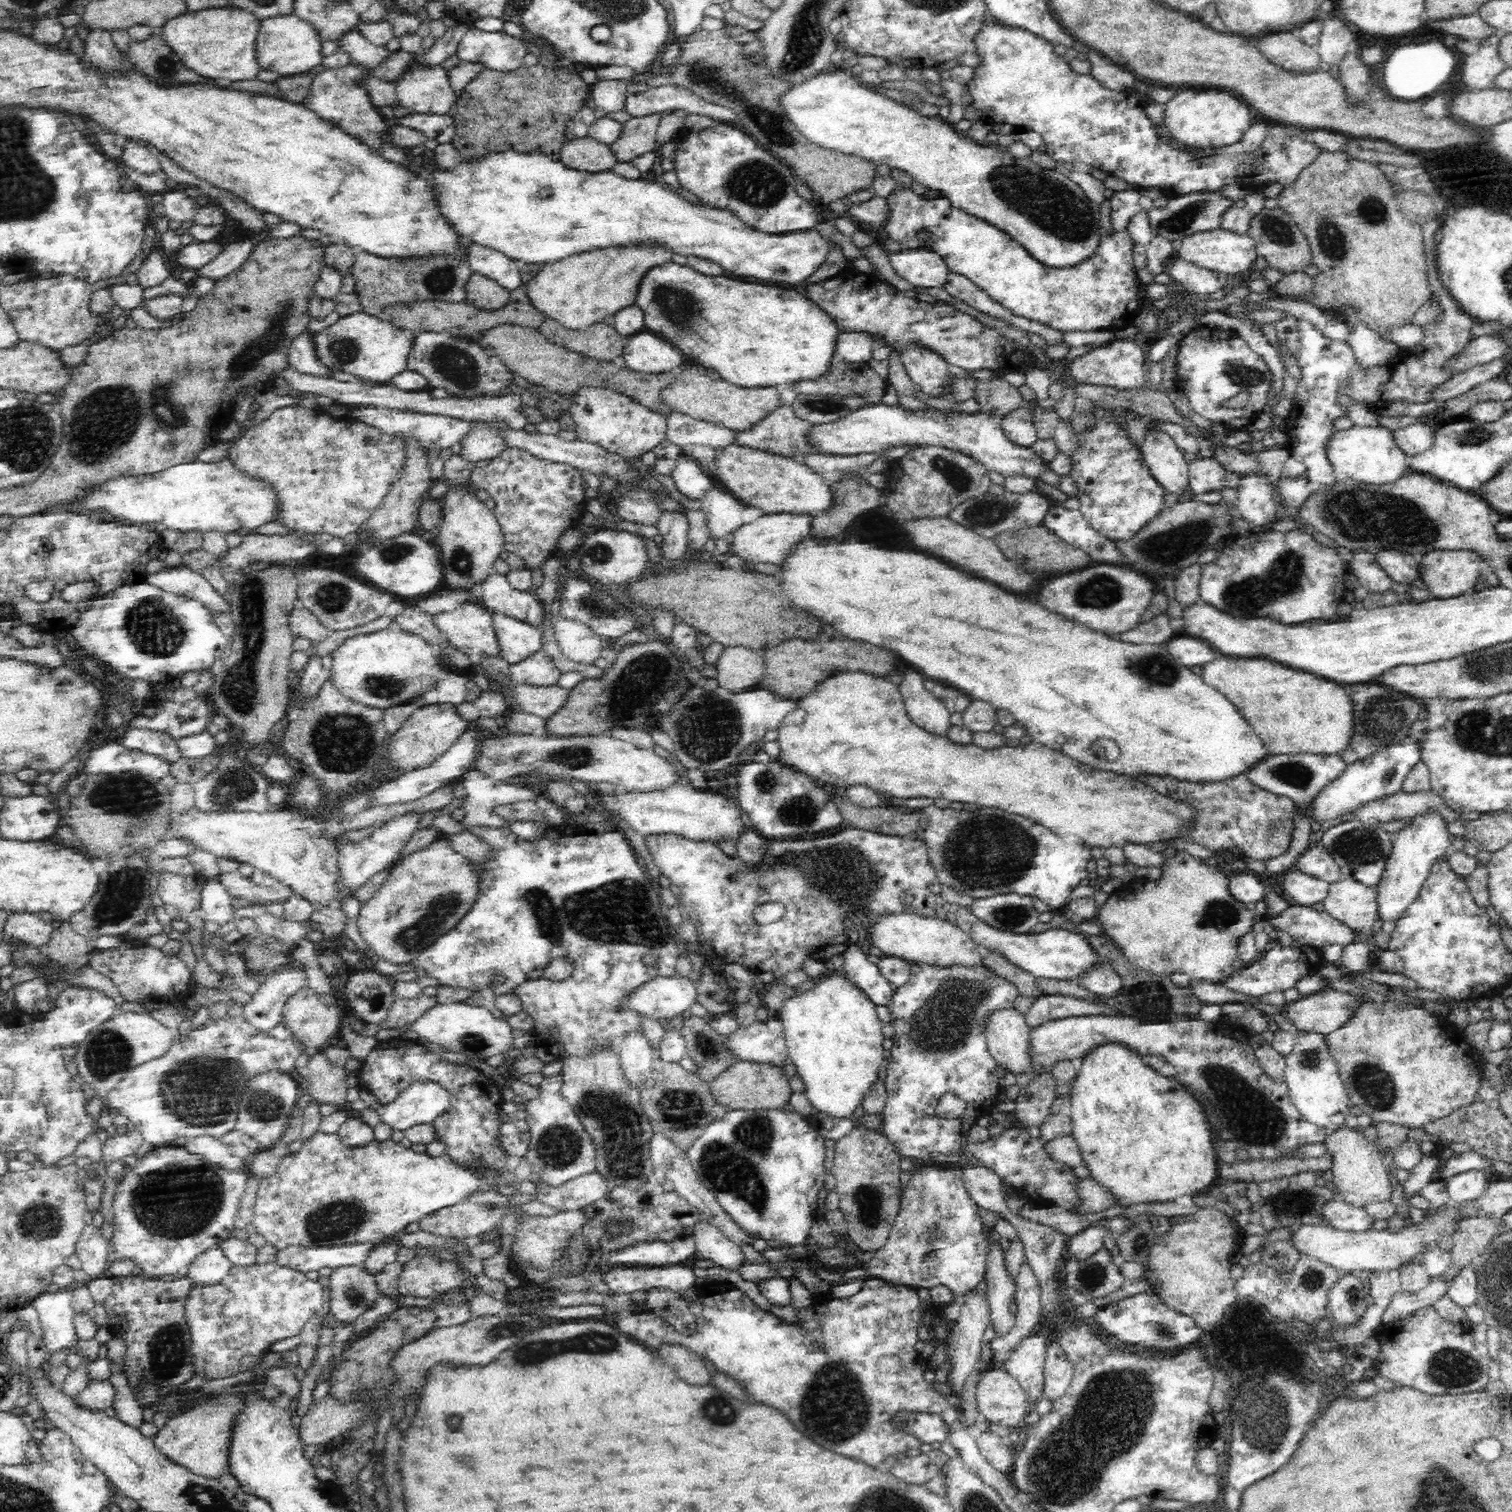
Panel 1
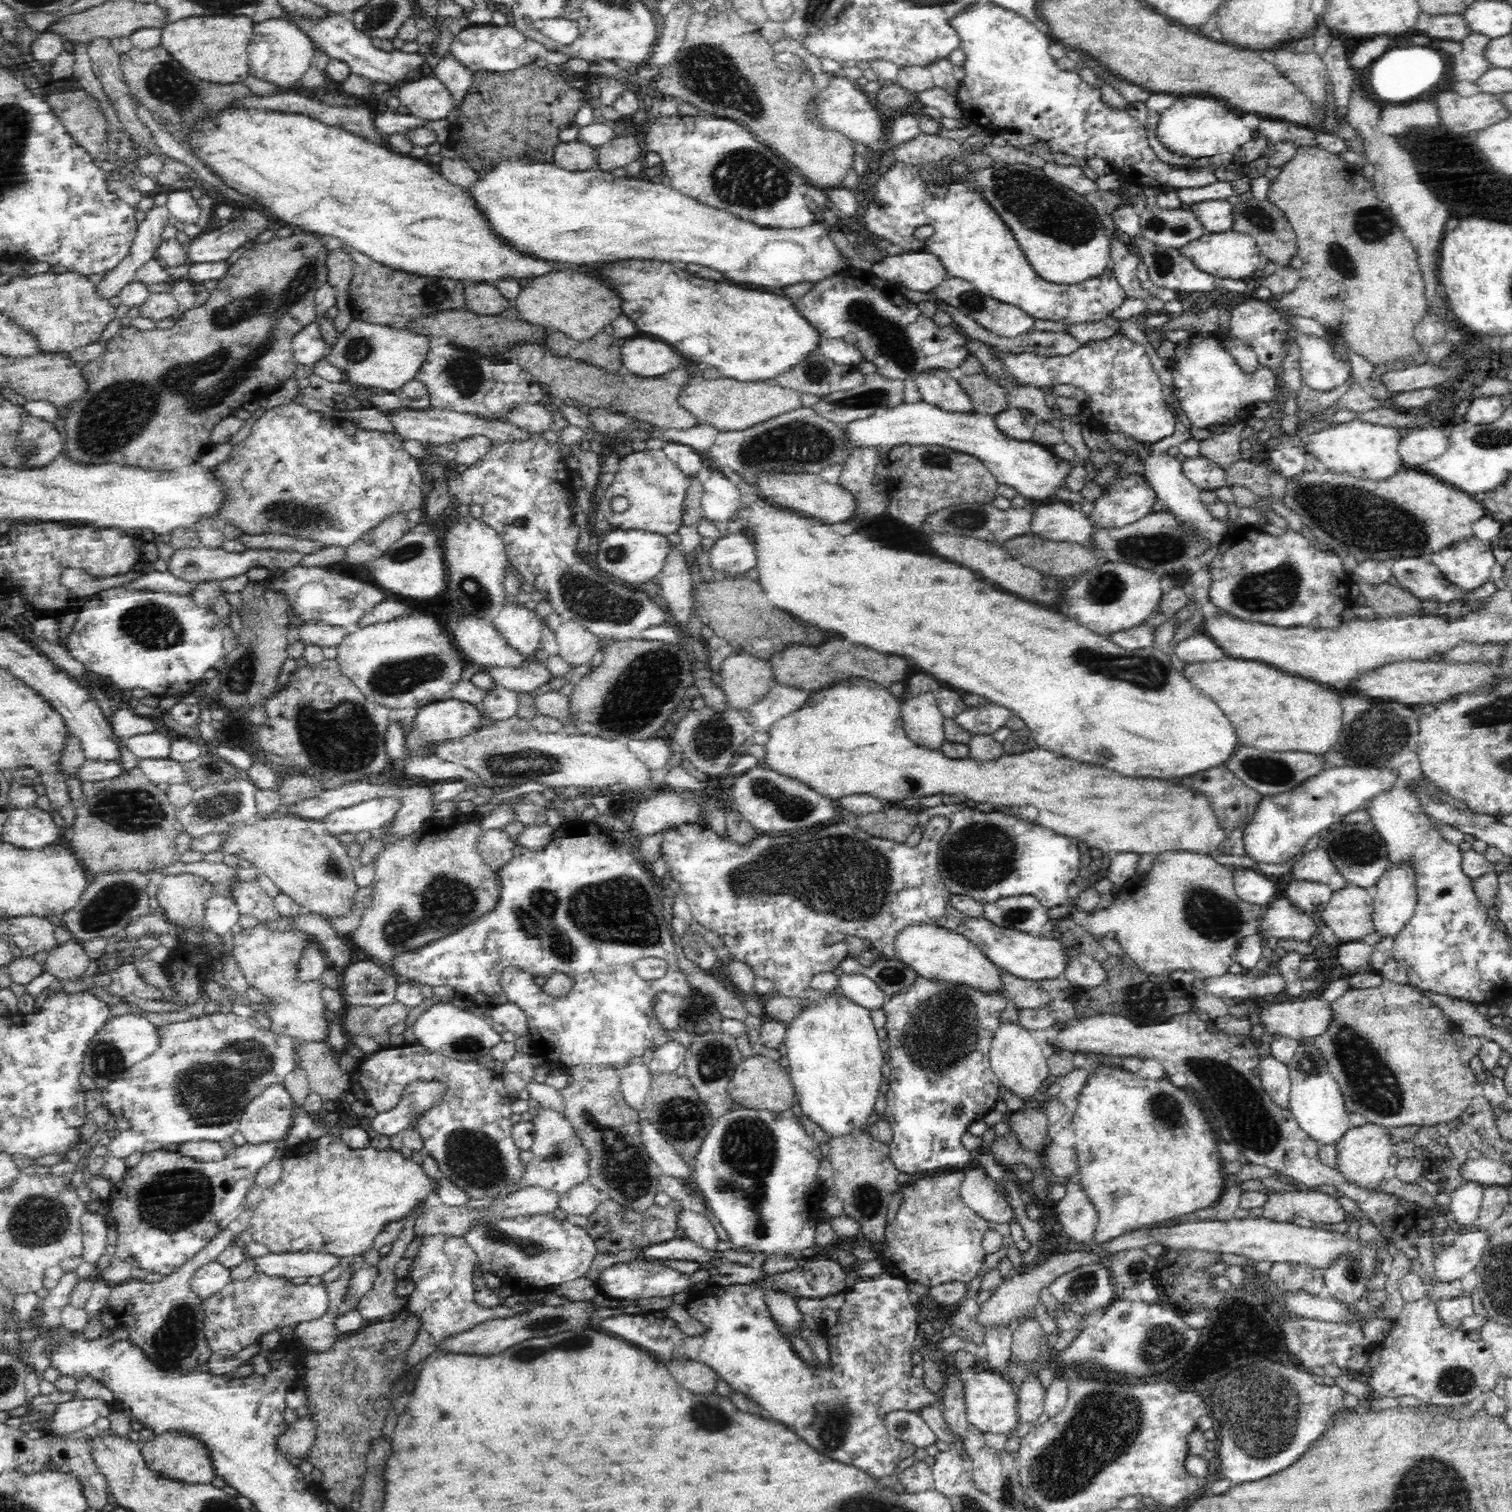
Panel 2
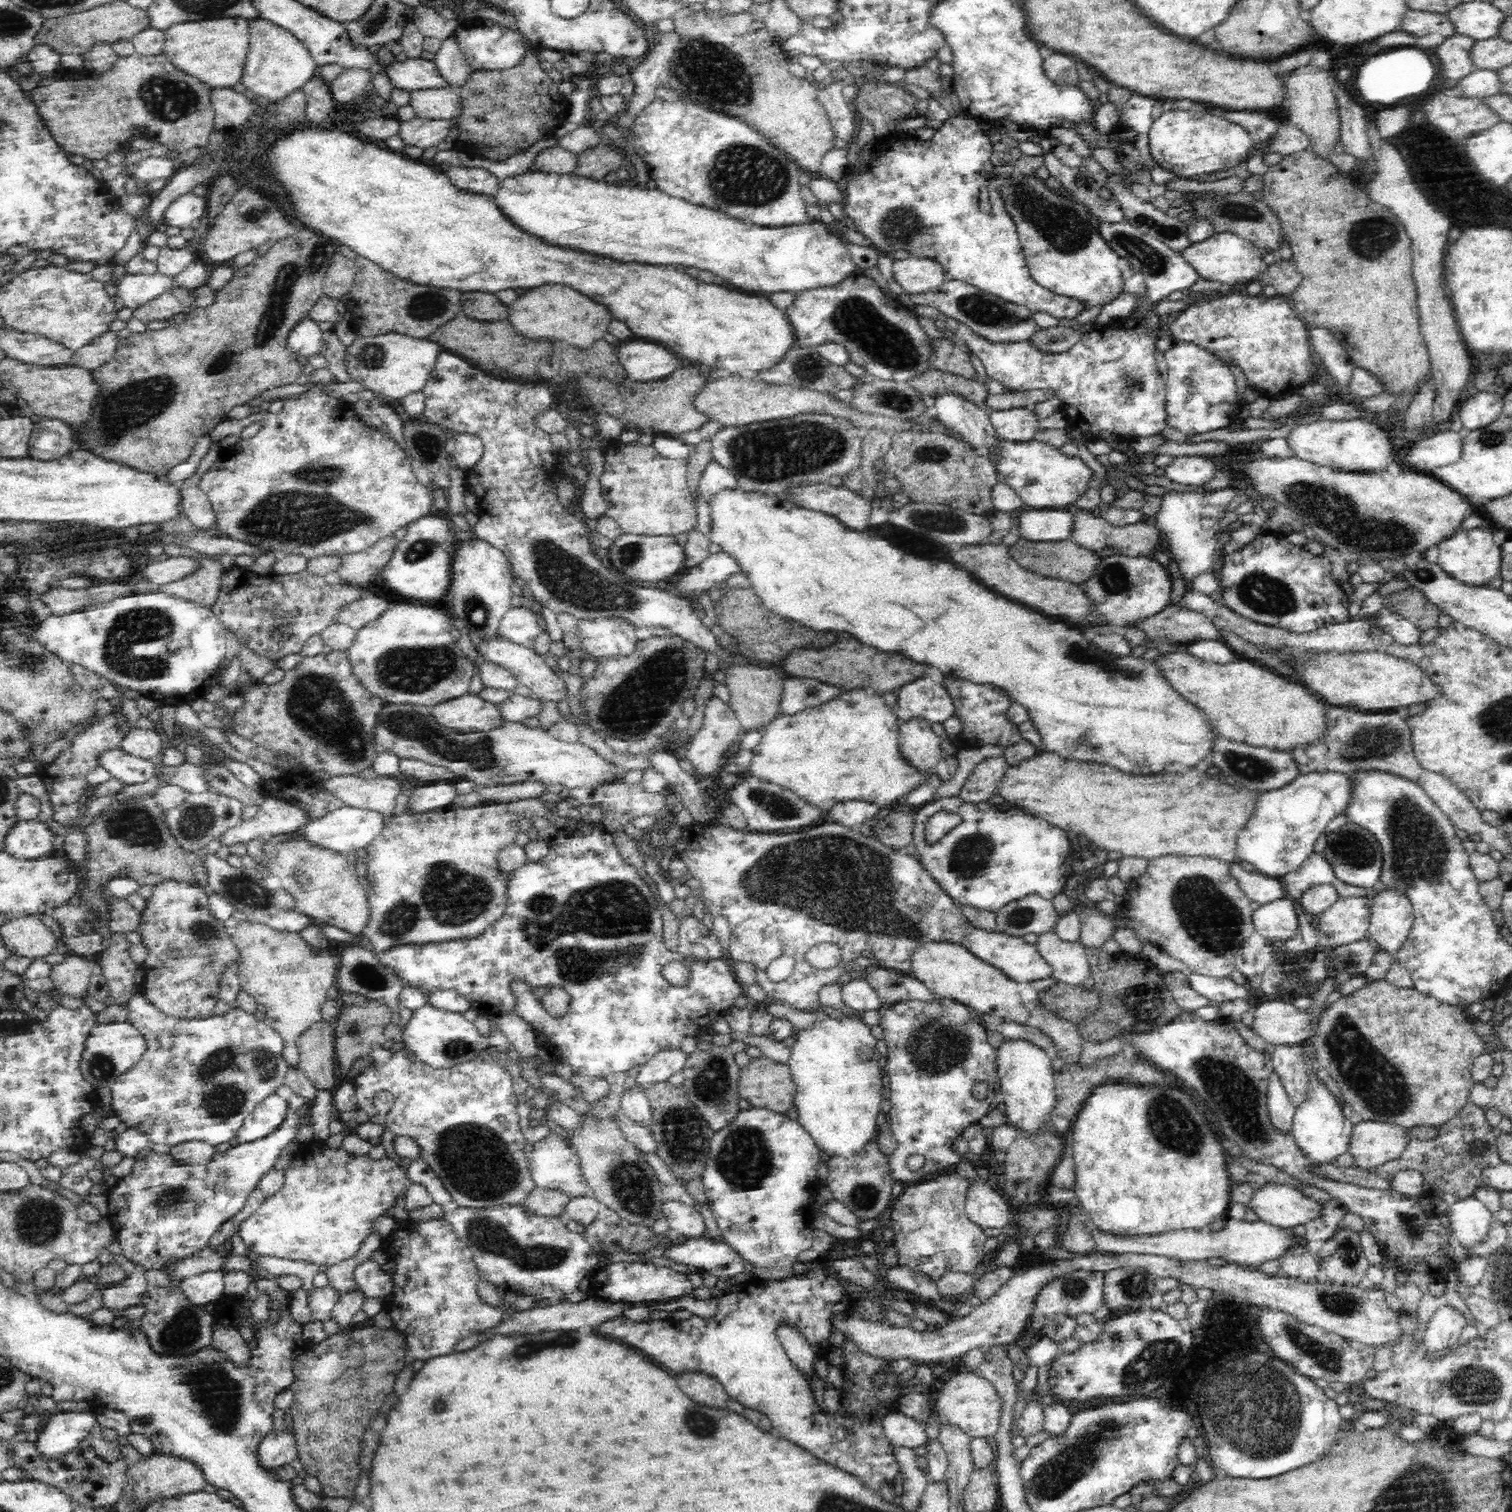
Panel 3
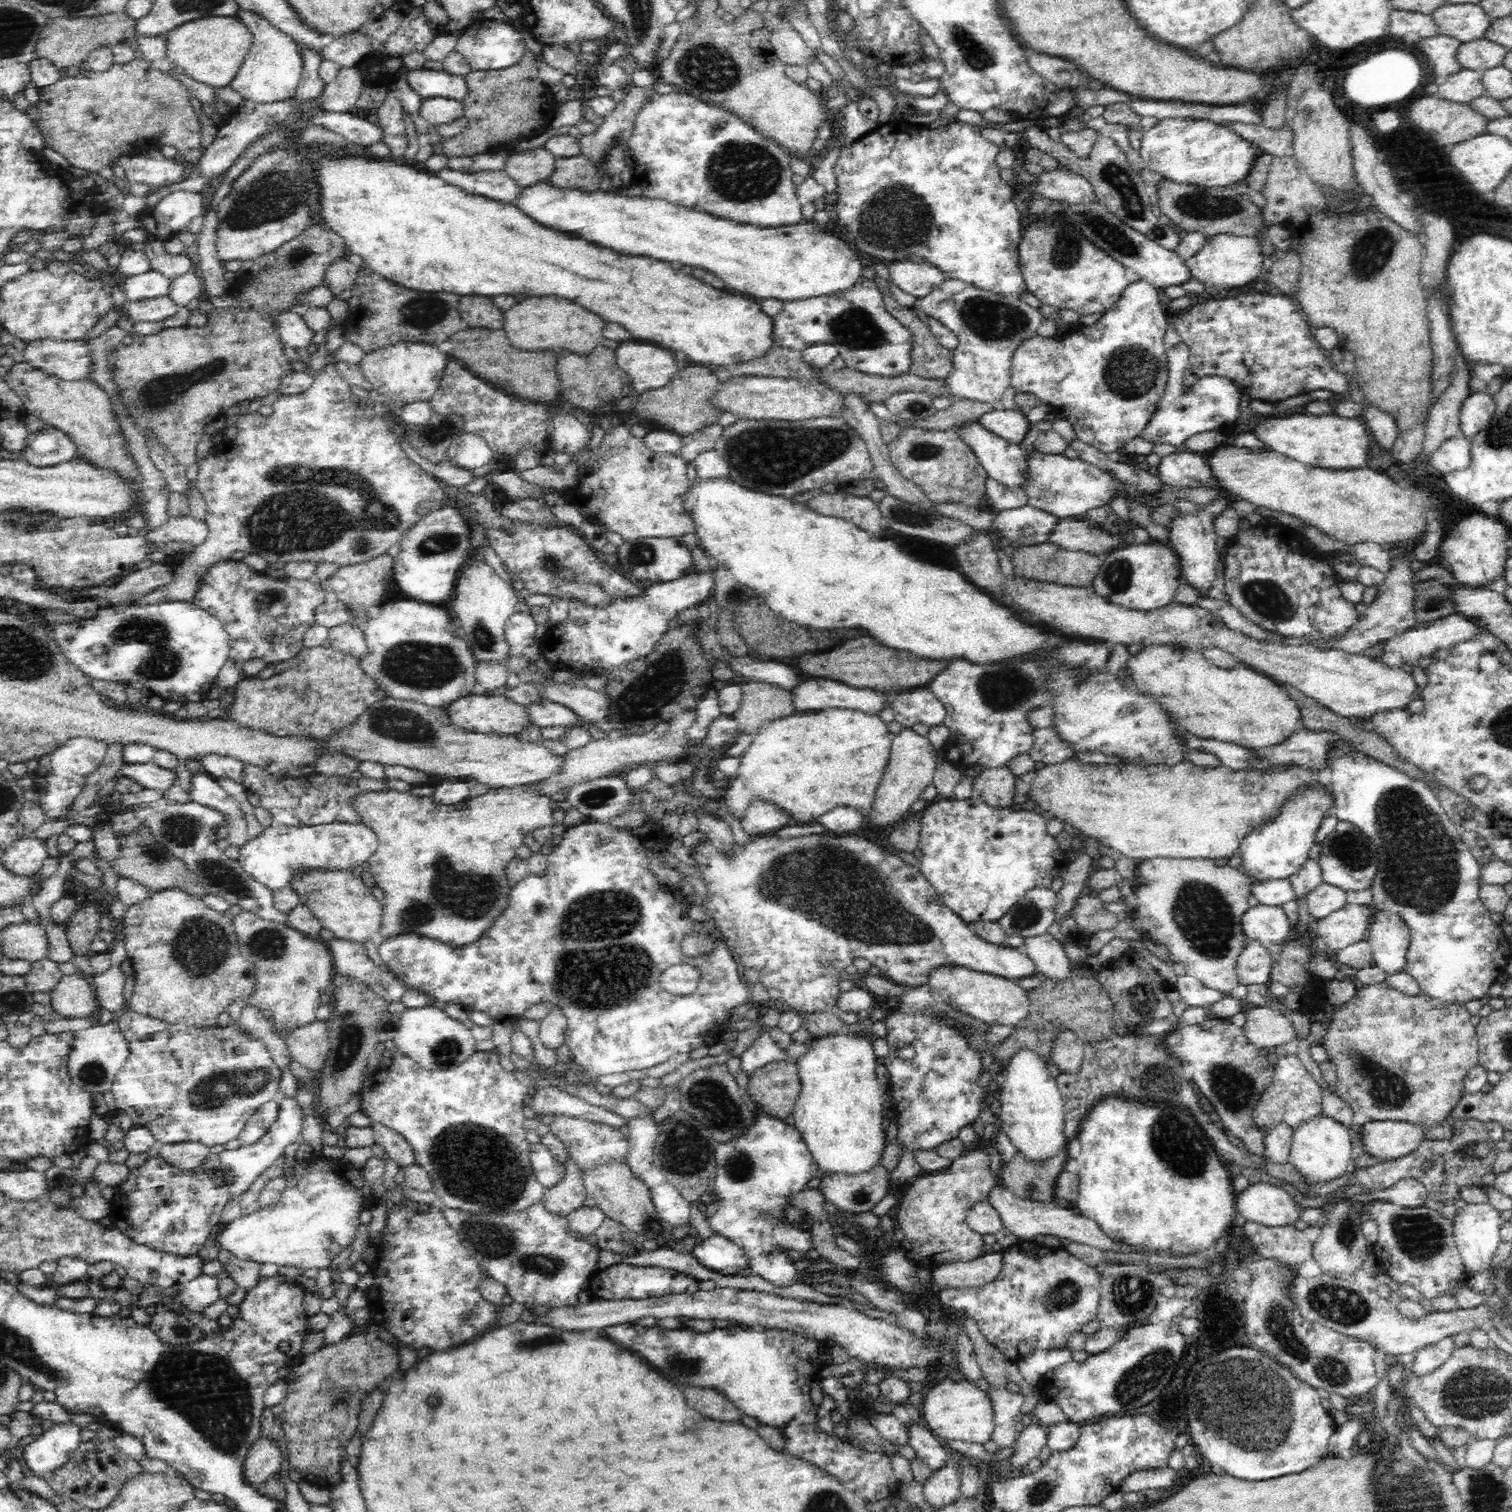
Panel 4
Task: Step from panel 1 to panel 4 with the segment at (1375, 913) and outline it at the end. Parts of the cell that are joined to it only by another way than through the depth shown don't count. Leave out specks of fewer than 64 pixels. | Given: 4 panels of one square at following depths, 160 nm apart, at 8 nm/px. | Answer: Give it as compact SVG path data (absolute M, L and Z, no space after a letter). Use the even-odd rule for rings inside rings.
M1349 904L1317 919L1318 944L1330 954L1366 939L1373 908L1366 904Z

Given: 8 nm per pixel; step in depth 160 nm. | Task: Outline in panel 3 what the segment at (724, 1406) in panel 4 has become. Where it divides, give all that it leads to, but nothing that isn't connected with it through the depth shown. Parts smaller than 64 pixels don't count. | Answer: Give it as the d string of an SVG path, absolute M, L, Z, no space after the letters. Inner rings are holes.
M680 1372L676 1374L676 1380L682 1392L700 1404L714 1404L720 1408L728 1404L729 1396L725 1388L708 1374Z

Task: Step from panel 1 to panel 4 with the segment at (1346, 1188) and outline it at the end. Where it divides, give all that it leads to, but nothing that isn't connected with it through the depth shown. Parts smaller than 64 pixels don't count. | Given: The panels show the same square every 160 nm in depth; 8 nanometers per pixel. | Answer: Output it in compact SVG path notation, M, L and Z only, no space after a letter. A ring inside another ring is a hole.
M1392 1120L1362 1123L1363 1148L1378 1162L1396 1160L1414 1150L1425 1138L1424 1127Z

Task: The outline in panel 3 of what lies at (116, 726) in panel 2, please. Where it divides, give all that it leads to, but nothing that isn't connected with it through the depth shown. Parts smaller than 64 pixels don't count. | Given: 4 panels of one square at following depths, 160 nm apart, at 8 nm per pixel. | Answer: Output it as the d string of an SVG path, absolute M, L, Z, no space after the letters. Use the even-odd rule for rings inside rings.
M115 708L107 715L100 716L96 719L80 736L76 736L74 746L64 752L62 756L58 756L56 760L38 771L39 778L42 780L48 798L52 803L54 810L52 820L60 822L64 828L72 826L72 824L79 824L80 817L80 795L87 787L86 775L97 767L95 763L95 756L104 749L111 749L120 747L120 744L127 736L128 723L126 719L120 714L118 708Z

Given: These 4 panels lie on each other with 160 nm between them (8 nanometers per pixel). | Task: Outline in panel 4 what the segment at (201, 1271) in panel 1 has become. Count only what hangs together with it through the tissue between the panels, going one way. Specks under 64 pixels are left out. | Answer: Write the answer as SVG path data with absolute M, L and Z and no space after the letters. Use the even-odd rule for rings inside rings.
M203 1274L180 1286L177 1302L191 1312L202 1312L220 1298L216 1275Z

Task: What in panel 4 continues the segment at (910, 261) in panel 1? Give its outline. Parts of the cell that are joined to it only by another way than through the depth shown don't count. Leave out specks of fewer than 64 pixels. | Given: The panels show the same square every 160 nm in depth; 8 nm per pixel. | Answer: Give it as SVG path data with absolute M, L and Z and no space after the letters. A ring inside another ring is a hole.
M894 262L888 266L894 284L915 297L926 296L946 279L942 269L930 263Z

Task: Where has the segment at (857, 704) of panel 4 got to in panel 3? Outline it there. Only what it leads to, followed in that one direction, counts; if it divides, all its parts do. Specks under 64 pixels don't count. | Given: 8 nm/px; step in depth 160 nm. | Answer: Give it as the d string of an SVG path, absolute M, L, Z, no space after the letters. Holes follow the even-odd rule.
M784 678L777 708L779 715L793 715L836 696L842 689L810 678Z

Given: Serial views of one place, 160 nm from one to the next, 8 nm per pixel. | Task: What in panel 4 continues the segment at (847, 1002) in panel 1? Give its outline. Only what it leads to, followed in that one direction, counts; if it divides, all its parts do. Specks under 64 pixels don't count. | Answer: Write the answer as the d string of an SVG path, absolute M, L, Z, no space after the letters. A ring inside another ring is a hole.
M830 1033L813 1036L805 1045L806 1052L797 1058L801 1091L794 1108L795 1125L822 1172L857 1173L881 1162L884 1145L890 1139L882 1128L885 1088L876 1079L878 1057L872 1049L873 1039L852 1033Z

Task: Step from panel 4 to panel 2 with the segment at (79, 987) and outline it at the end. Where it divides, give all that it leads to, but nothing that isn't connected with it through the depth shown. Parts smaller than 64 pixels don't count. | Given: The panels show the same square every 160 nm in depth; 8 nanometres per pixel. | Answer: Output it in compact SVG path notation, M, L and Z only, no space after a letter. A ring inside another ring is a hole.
M71 936L64 944L56 944L49 950L44 969L56 980L74 981L76 976L86 972L90 960L82 946L82 941Z

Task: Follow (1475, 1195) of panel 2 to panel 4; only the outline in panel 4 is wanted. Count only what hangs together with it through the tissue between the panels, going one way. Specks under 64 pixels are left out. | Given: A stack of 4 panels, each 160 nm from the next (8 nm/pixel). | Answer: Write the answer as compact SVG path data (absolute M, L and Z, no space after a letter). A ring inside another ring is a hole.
M1489 1202L1467 1203L1462 1208L1457 1208L1453 1218L1453 1233L1462 1262L1467 1274L1486 1272L1487 1264L1492 1260L1498 1245L1501 1243L1499 1230L1504 1220Z

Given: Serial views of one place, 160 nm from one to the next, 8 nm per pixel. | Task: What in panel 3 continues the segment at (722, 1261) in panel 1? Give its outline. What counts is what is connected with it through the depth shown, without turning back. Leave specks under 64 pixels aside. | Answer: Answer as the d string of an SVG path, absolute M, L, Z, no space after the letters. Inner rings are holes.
M664 1201L660 1212L669 1222L671 1233L688 1239L702 1238L706 1232L706 1222L700 1211L680 1202Z

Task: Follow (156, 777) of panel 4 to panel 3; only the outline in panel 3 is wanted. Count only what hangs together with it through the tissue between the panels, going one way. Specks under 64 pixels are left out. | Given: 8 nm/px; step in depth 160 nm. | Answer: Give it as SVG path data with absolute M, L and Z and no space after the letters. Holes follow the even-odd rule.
M116 747L104 749L95 756L97 766L110 771L114 778L118 778L125 785L144 783L155 776L157 762L138 758Z

